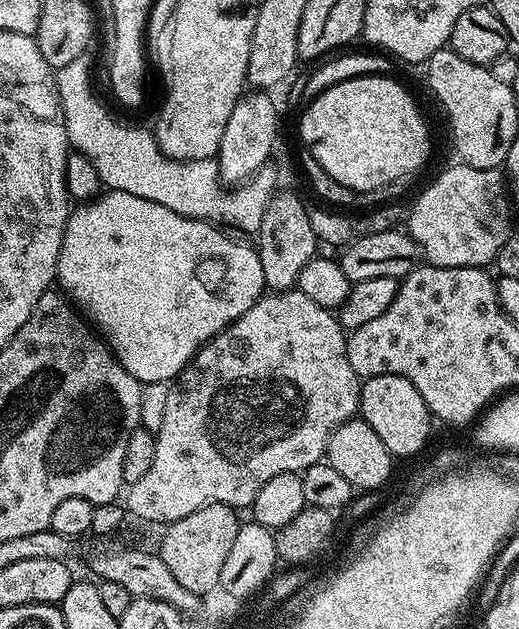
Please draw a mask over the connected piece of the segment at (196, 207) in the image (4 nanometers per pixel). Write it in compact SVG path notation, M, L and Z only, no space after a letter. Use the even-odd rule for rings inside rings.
M89 54L81 55L76 57L76 61L68 61L68 65L57 68L56 82L58 99L62 102L62 115L66 118L69 146L75 152L85 155L93 164L101 186L111 191L123 191L136 197L144 197L148 201L156 201L156 205L164 205L172 209L172 213L186 215L190 219L204 219L208 223L221 225L235 232L257 233L260 221L264 221L264 209L268 209L279 186L278 175L273 171L273 166L264 166L251 179L237 184L233 189L227 189L218 175L218 165L214 159L168 159L149 126L137 127L134 123L117 119L116 116L110 115L109 109L94 96L94 91L90 88L90 58Z

